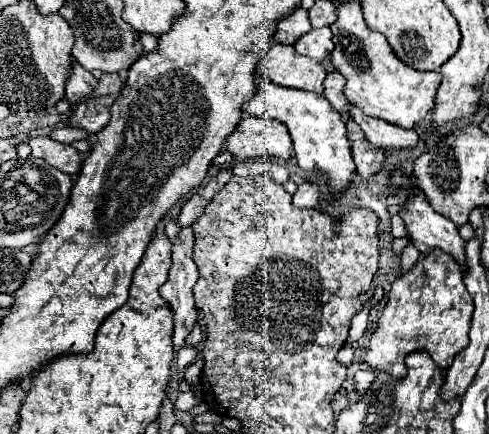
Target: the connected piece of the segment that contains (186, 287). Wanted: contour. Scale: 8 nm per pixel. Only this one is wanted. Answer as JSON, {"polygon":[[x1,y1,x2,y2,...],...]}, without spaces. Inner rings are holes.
{"polygon":[[186,226,180,230,180,242,172,248,172,268,166,284,160,288,160,296,166,300,174,314,174,346,184,346,184,338,190,334,198,312,194,308,192,286,198,280,198,270,192,262,194,234]]}

